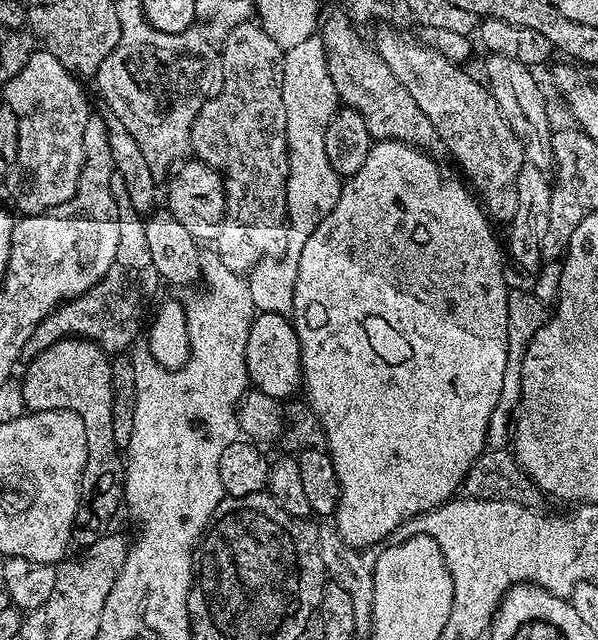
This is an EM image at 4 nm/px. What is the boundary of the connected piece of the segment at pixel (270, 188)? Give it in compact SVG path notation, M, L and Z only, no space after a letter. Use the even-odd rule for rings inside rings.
M250 19L235 27L229 35L227 35L224 44L219 49L221 62L223 63L223 91L219 95L215 95L210 101L206 101L205 105L197 113L195 123L191 127L191 135L189 136L189 144L191 153L196 160L201 161L204 165L210 165L212 169L216 169L221 175L222 181L225 182L225 222L221 224L221 230L215 242L216 260L223 263L223 267L227 267L227 271L235 271L242 275L248 274L250 270L256 268L260 261L276 258L285 252L287 247L287 231L289 230L285 208L287 207L287 175L289 174L289 152L287 151L287 111L283 107L283 59L285 58L283 50L279 47L279 43L275 43L275 39L271 39L271 35L267 35L267 31L261 29L260 24L256 20Z

